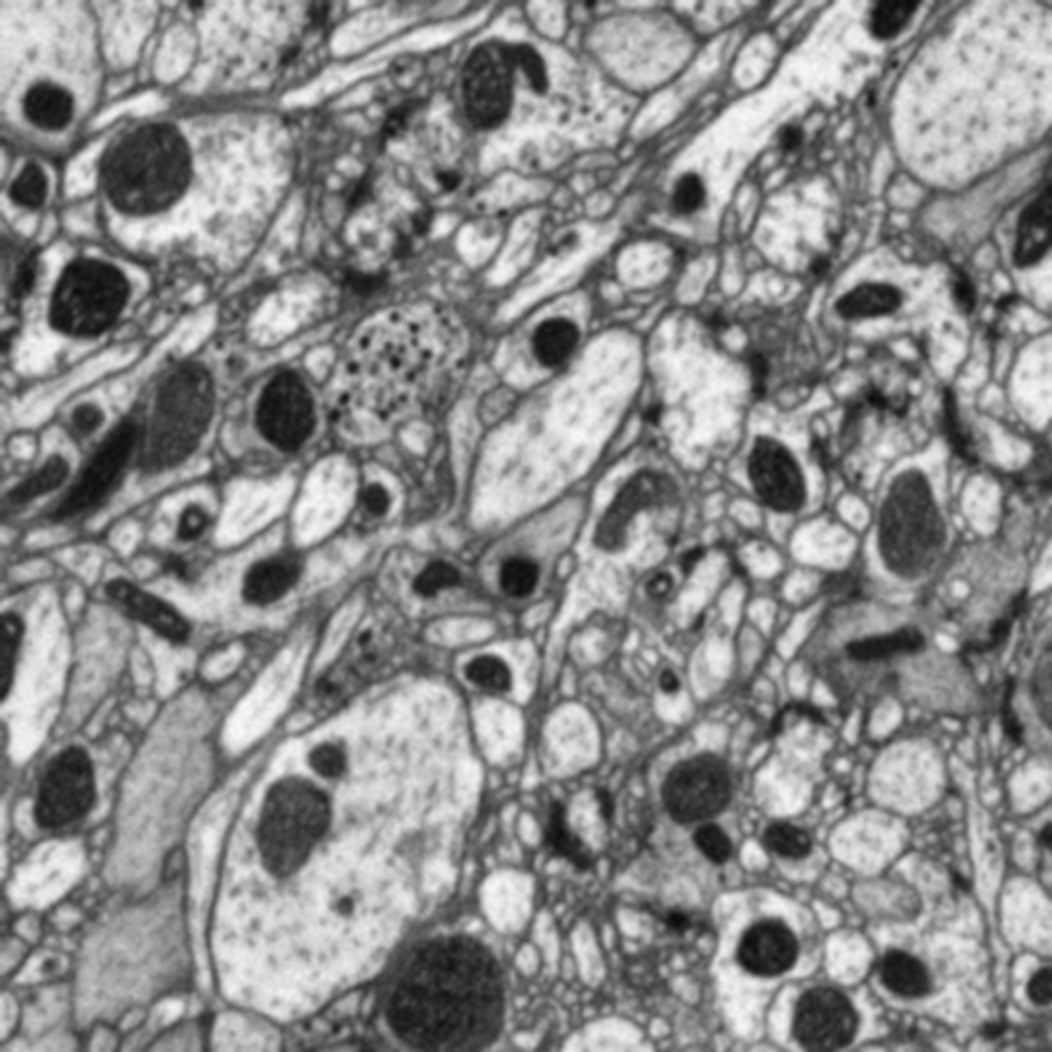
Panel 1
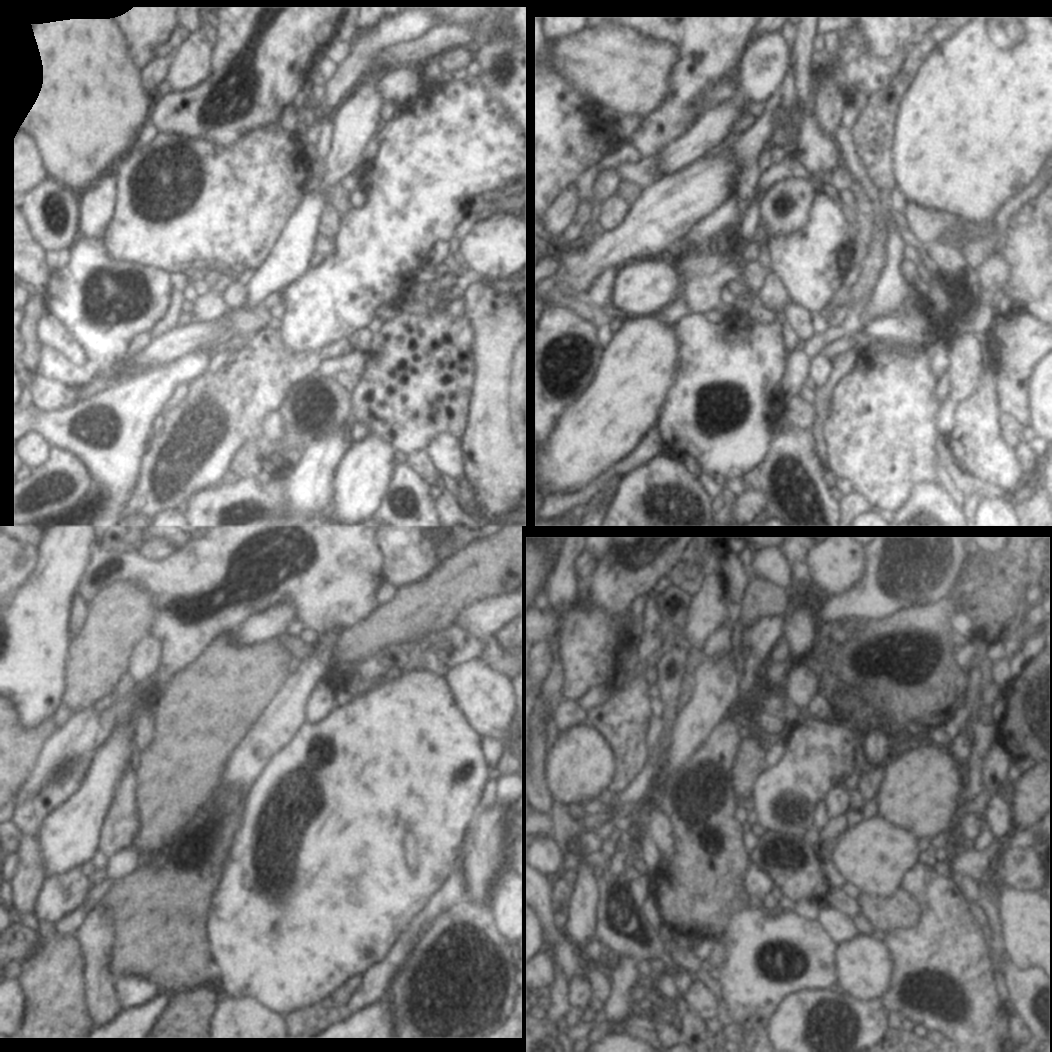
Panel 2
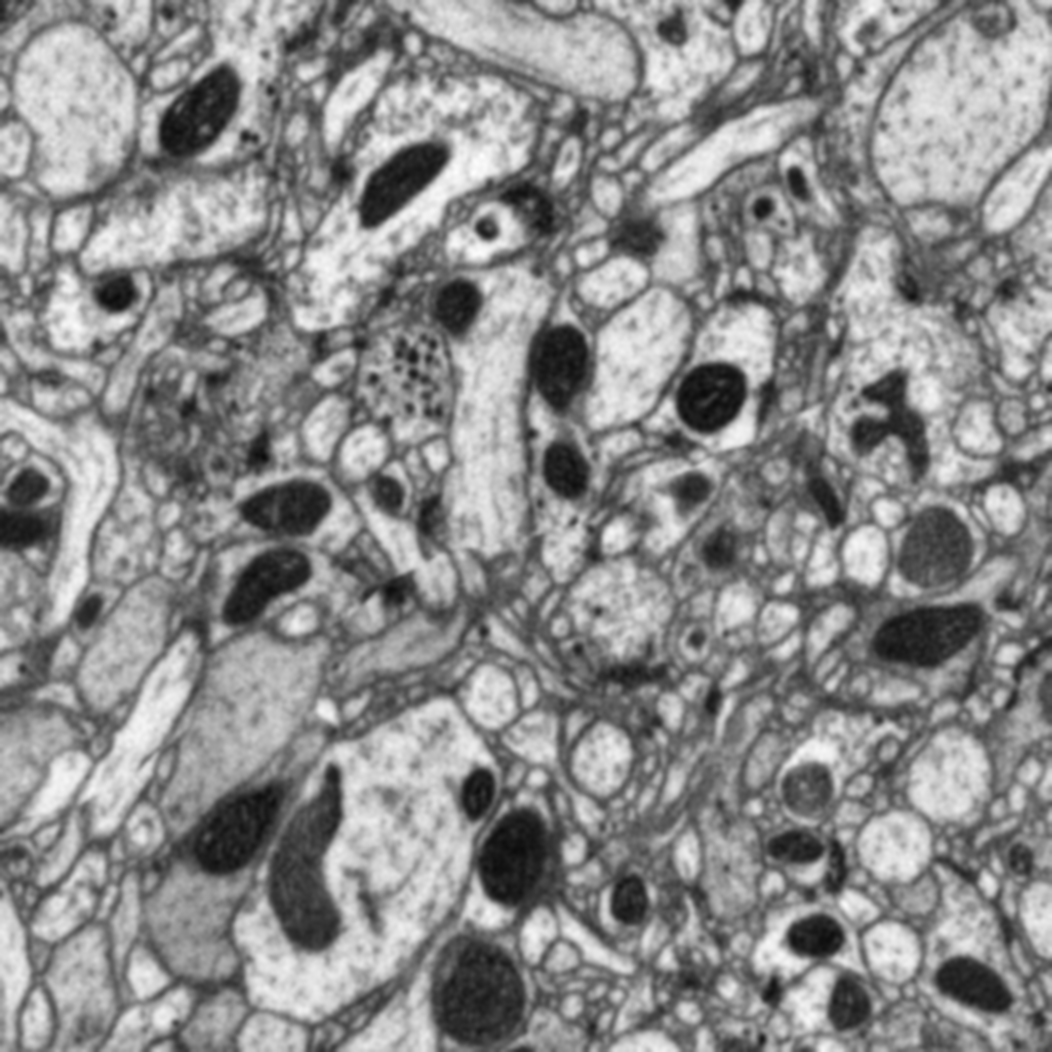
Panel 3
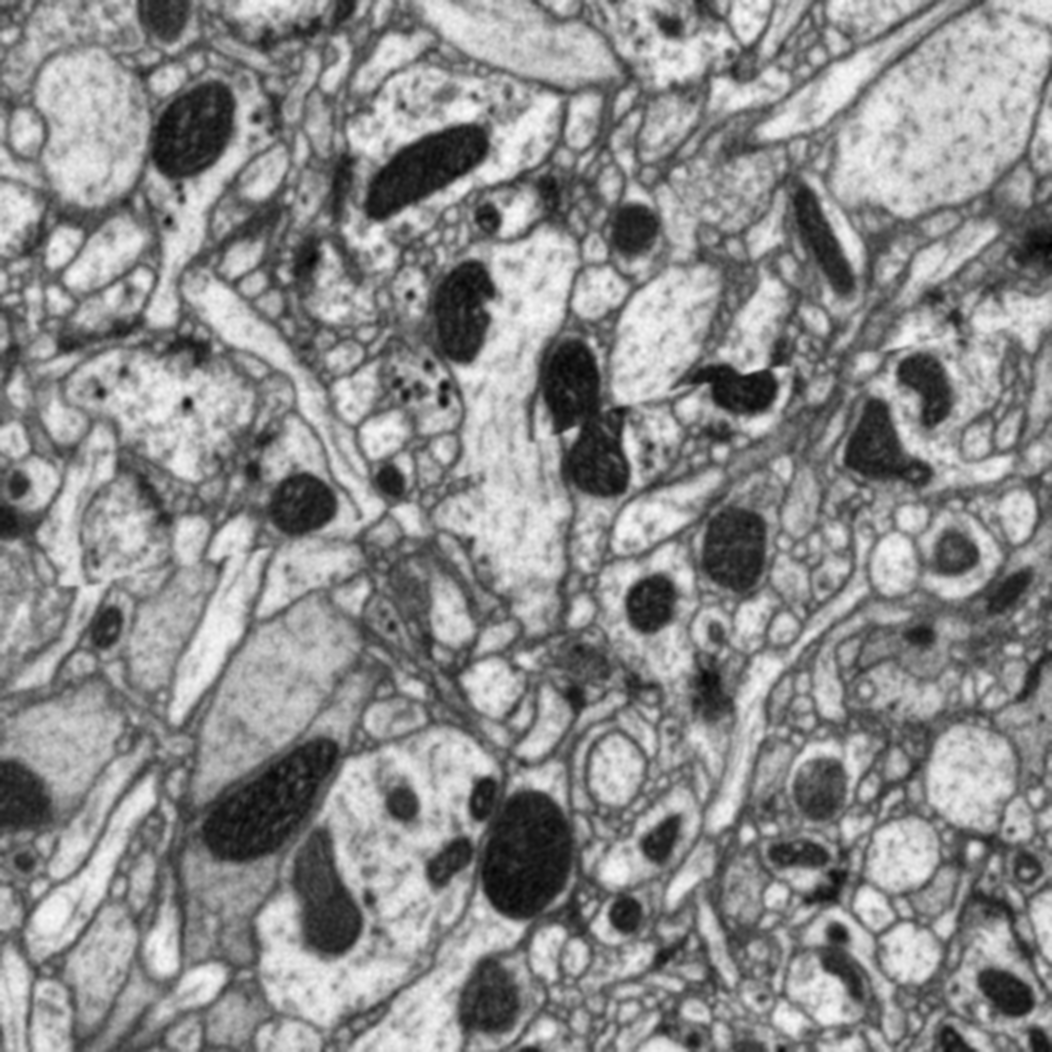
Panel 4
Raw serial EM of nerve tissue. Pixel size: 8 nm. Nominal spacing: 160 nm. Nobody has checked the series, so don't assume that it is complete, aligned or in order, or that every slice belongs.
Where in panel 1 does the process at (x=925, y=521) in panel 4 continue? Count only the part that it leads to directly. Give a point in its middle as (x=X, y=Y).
(x=856, y=514)

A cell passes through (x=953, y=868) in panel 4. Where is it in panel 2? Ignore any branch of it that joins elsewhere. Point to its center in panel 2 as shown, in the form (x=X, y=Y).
(x=901, y=911)

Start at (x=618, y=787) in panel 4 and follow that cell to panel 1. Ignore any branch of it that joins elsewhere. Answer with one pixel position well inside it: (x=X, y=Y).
(x=570, y=742)

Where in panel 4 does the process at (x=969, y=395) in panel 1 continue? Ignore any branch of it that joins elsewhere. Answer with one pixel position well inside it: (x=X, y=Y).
(x=976, y=442)

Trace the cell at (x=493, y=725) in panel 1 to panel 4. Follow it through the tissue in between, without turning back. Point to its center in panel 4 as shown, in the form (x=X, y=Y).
(x=491, y=687)

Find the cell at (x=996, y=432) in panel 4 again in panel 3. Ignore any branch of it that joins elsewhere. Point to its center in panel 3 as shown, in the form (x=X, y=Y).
(x=1011, y=418)

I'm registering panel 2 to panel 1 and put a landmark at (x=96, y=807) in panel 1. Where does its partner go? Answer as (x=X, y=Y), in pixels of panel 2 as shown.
(x=91, y=793)

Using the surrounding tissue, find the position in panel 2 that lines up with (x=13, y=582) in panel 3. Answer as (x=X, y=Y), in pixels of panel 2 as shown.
(x=17, y=563)

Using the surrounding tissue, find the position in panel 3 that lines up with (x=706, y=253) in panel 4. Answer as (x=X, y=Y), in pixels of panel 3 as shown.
(x=710, y=254)

